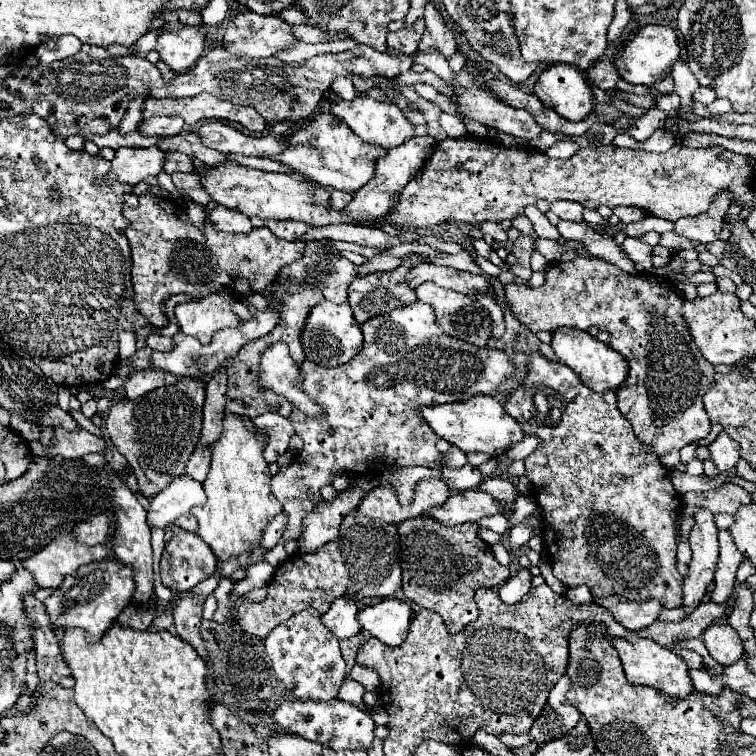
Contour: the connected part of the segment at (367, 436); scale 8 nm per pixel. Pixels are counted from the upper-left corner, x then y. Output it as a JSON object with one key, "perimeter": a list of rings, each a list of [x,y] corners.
{"perimeter":[[[417,301],[415,305],[393,309],[385,315],[377,315],[365,321],[361,325],[361,333],[363,333],[363,347],[357,353],[357,357],[353,357],[349,363],[335,367],[335,369],[321,367],[313,361],[305,361],[301,365],[301,371],[303,371],[301,391],[313,397],[317,405],[323,407],[323,415],[313,419],[293,407],[293,411],[287,417],[287,421],[291,423],[295,433],[301,435],[305,445],[289,467],[279,469],[277,475],[271,477],[271,491],[281,501],[283,513],[287,513],[289,517],[281,541],[269,550],[263,559],[273,567],[287,560],[289,556],[285,551],[285,541],[299,539],[303,517],[317,505],[317,501],[321,501],[319,489],[329,485],[329,481],[337,473],[349,471],[355,475],[365,475],[365,471],[375,465],[379,467],[391,467],[391,465],[435,467],[441,461],[441,453],[435,449],[435,443],[439,437],[421,419],[417,409],[423,405],[465,401],[479,393],[483,395],[497,393],[499,385],[507,381],[507,377],[511,377],[515,369],[503,351],[497,351],[491,347],[473,347],[473,345],[467,345],[463,341],[457,341],[445,335],[435,323],[433,309],[421,301]]]}

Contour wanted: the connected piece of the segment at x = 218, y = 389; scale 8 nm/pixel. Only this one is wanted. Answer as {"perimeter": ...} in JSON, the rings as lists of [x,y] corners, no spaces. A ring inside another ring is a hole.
{"perimeter":[[[219,369],[207,383],[207,397],[203,407],[203,431],[201,431],[201,447],[209,447],[223,429],[225,415],[225,391],[227,391],[227,373]]]}

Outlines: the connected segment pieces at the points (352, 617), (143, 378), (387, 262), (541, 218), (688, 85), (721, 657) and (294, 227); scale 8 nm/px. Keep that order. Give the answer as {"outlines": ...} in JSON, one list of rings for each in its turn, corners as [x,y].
{"outlines":[[[[339,597],[333,601],[331,609],[321,615],[321,623],[339,639],[351,639],[361,631],[361,625],[357,623],[357,603],[347,599],[347,597]]],[[[143,369],[143,371],[133,371],[127,381],[125,381],[125,395],[127,399],[137,399],[157,387],[163,385],[173,385],[177,381],[177,377],[173,377],[171,373],[165,371],[157,371],[157,369]]],[[[373,255],[371,259],[365,259],[363,265],[357,267],[359,275],[369,275],[369,273],[381,273],[381,271],[393,271],[395,267],[399,267],[405,259],[403,257],[393,257],[393,255]]],[[[535,205],[527,207],[527,209],[525,209],[525,215],[527,215],[529,221],[533,223],[533,229],[535,229],[535,233],[537,233],[539,237],[545,237],[545,239],[563,239],[561,233],[557,231],[557,227],[551,225],[549,219],[547,219]]],[[[675,61],[673,63],[673,69],[671,69],[671,75],[675,79],[675,89],[677,89],[677,95],[680,97],[680,108],[682,113],[693,113],[693,91],[699,87],[695,75],[691,73],[691,69],[683,63],[683,61]]],[[[711,625],[701,635],[709,655],[721,665],[733,665],[743,655],[743,641],[731,625]]],[[[265,221],[265,227],[269,227],[277,237],[293,241],[293,239],[299,239],[309,225],[301,221]]]]}

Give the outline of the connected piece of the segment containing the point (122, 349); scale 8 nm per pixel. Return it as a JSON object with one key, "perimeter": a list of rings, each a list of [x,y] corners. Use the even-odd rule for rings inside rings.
{"perimeter":[[[121,331],[119,333],[119,357],[121,359],[133,357],[133,351],[137,349],[135,343],[137,343],[137,333],[133,333],[133,331]]]}

